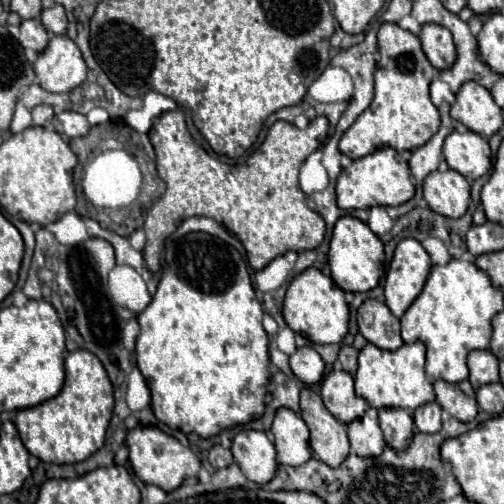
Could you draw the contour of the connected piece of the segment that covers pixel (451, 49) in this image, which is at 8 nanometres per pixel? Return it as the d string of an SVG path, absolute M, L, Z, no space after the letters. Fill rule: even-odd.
M424 24L420 34L422 50L434 68L448 70L456 62L456 46L450 36L450 30L438 24Z

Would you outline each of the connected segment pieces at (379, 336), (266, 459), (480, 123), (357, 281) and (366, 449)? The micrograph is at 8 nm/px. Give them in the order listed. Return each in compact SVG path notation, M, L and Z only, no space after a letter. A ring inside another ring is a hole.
M366 300L358 308L360 334L382 350L398 350L404 342L400 338L400 320L388 310L384 302ZM392 330L392 334L388 334Z
M242 430L232 440L232 456L240 466L242 474L256 482L266 484L274 478L278 462L276 462L276 448L268 440L264 432L258 430Z
M466 82L456 94L450 116L468 130L490 138L502 126L502 110L494 104L492 94L478 82Z
M342 216L336 226L330 240L330 252L328 252L328 264L332 270L334 282L346 290L346 292L368 292L378 286L380 276L384 274L384 244L380 238L356 216Z
M368 408L366 414L348 424L350 450L362 458L378 458L386 446L384 434L378 426L378 412Z

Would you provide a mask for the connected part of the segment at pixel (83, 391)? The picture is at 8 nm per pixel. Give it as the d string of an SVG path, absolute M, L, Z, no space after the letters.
M88 350L66 356L66 382L58 396L34 408L16 412L16 428L28 452L42 462L76 464L102 448L106 428L114 410L114 390L102 362Z

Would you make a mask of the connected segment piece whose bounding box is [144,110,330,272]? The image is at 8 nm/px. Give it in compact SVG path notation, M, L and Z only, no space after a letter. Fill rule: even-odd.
M182 110L162 114L148 132L156 150L158 174L166 182L164 196L148 210L144 220L144 260L150 272L158 272L160 268L164 240L174 228L178 228L178 224L182 224L182 220L192 216L214 218L236 234L246 248L248 262L254 270L262 270L268 262L286 254L288 250L302 252L318 248L324 240L326 224L320 214L306 206L306 194L298 186L298 170L314 150L322 148L328 136L328 126L326 116L318 116L304 130L290 122L278 120L268 130L256 162L228 166L208 156L200 146L194 144Z

